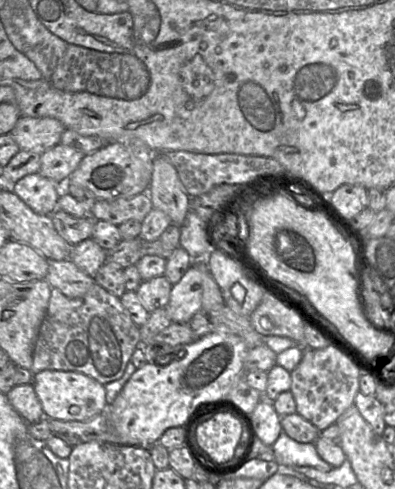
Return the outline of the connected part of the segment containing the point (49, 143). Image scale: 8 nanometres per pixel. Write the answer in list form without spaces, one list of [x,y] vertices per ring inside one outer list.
[[[20,116],[13,129],[13,136],[20,150],[43,154],[60,143],[65,126],[53,117]]]

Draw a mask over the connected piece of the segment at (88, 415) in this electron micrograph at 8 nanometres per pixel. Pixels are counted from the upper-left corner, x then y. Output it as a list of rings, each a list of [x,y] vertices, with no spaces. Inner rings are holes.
[[[42,370],[33,375],[32,385],[41,402],[44,417],[61,421],[88,421],[107,410],[104,385],[75,371]]]

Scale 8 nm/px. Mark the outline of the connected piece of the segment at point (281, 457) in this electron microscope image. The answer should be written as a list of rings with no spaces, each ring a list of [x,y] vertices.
[[[283,430],[272,448],[279,466],[311,466],[324,472],[334,468],[320,458],[314,443],[299,443]]]

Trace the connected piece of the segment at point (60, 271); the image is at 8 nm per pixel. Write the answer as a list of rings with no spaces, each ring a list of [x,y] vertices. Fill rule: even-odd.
[[[70,259],[48,261],[46,281],[68,298],[83,297],[95,282],[93,277],[81,271]]]

